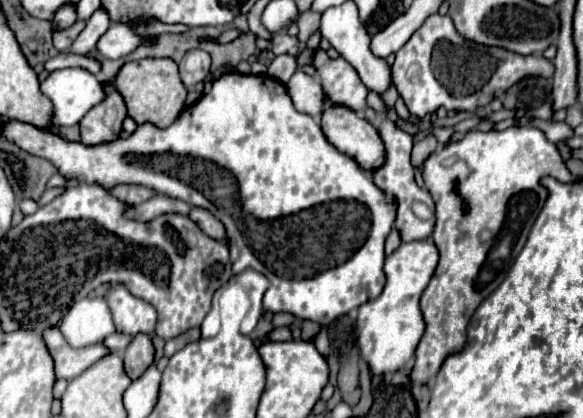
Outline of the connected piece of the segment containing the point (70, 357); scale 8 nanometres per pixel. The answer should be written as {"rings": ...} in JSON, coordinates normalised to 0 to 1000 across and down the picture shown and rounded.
{"rings":[[[86,782],[75,792],[75,816],[86,835],[86,849],[96,873],[96,902],[99,907],[127,907],[137,892],[144,892],[151,878],[158,878],[165,864],[172,864],[178,849],[185,849],[185,830],[178,821],[151,825],[141,835],[127,835],[113,821],[99,782]]]}

